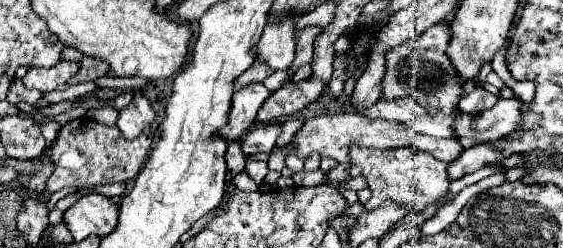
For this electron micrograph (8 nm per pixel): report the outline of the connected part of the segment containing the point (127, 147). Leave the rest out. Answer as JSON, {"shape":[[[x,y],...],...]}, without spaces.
{"shape":[[[89,116],[67,122],[53,146],[49,146],[49,154],[55,162],[55,170],[47,180],[47,194],[41,200],[49,200],[49,196],[65,186],[95,186],[95,184],[113,184],[113,182],[129,182],[133,180],[141,166],[145,164],[151,150],[151,128],[145,128],[143,134],[135,140],[127,140],[121,136],[117,126],[105,126],[95,122]]]}

